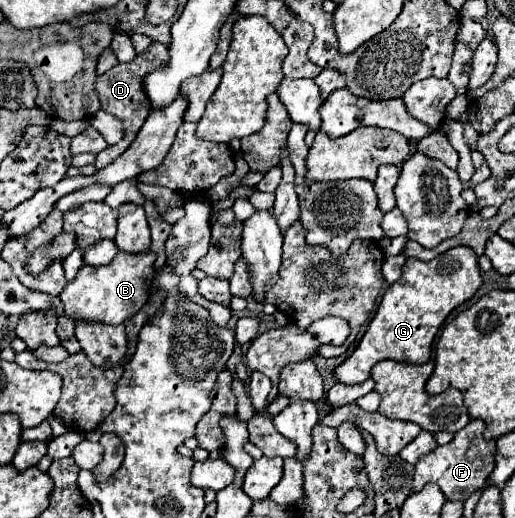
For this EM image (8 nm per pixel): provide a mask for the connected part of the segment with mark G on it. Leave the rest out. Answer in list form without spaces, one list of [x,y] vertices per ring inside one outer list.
[[[455,247],[431,261],[407,259],[403,265],[403,275],[397,283],[393,283],[383,295],[379,309],[365,331],[361,343],[353,351],[345,363],[341,363],[335,373],[341,383],[363,383],[369,379],[375,363],[383,359],[393,359],[409,365],[423,365],[431,359],[433,339],[449,317],[449,313],[469,301],[483,279],[479,279],[477,255],[471,247]]]

